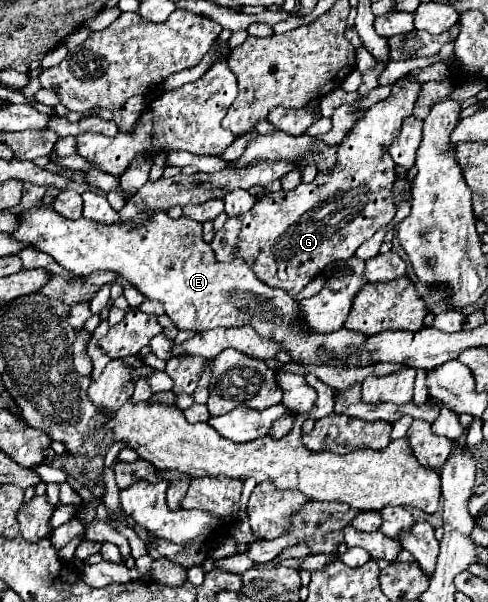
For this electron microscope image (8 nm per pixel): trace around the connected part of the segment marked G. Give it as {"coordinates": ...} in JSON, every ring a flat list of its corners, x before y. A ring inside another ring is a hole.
{"coordinates":[[407,76,399,78,391,84,391,98,377,102,371,106,365,116,355,124,353,134,339,146,337,150,337,166,331,174,317,174,311,184,299,184,289,192,273,192,271,196,259,198,257,204,247,212,233,216,225,222,225,226,215,232,211,248,216,258,222,262,232,262,236,258,245,260,251,268,255,268,257,278,271,288,287,290,291,296,299,294,315,274,319,274,331,260,347,260,355,254,355,250,369,240,377,230,385,228,395,216,393,204,393,182,395,182,395,162,389,154,383,154,393,138,399,136,403,118,411,116,417,98,421,92,421,84,409,80]]}

